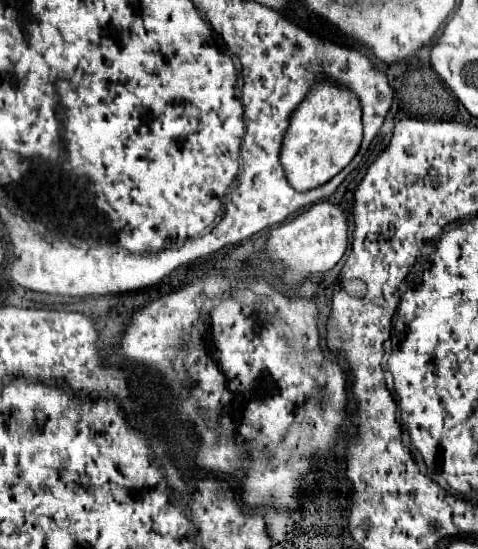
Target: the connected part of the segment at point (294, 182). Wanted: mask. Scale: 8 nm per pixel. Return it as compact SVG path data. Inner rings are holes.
M315 80L301 106L291 112L289 128L281 142L279 160L287 174L287 182L299 192L323 186L353 160L361 146L361 138L363 124L359 98L347 90L347 86L329 80Z

